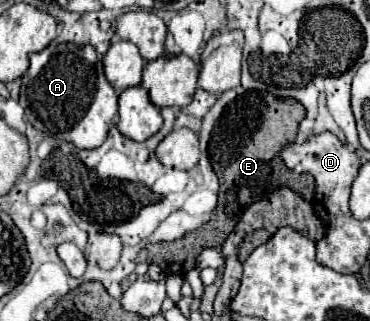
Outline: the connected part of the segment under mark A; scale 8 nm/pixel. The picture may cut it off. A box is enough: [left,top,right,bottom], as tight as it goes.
[20,44,118,150]

